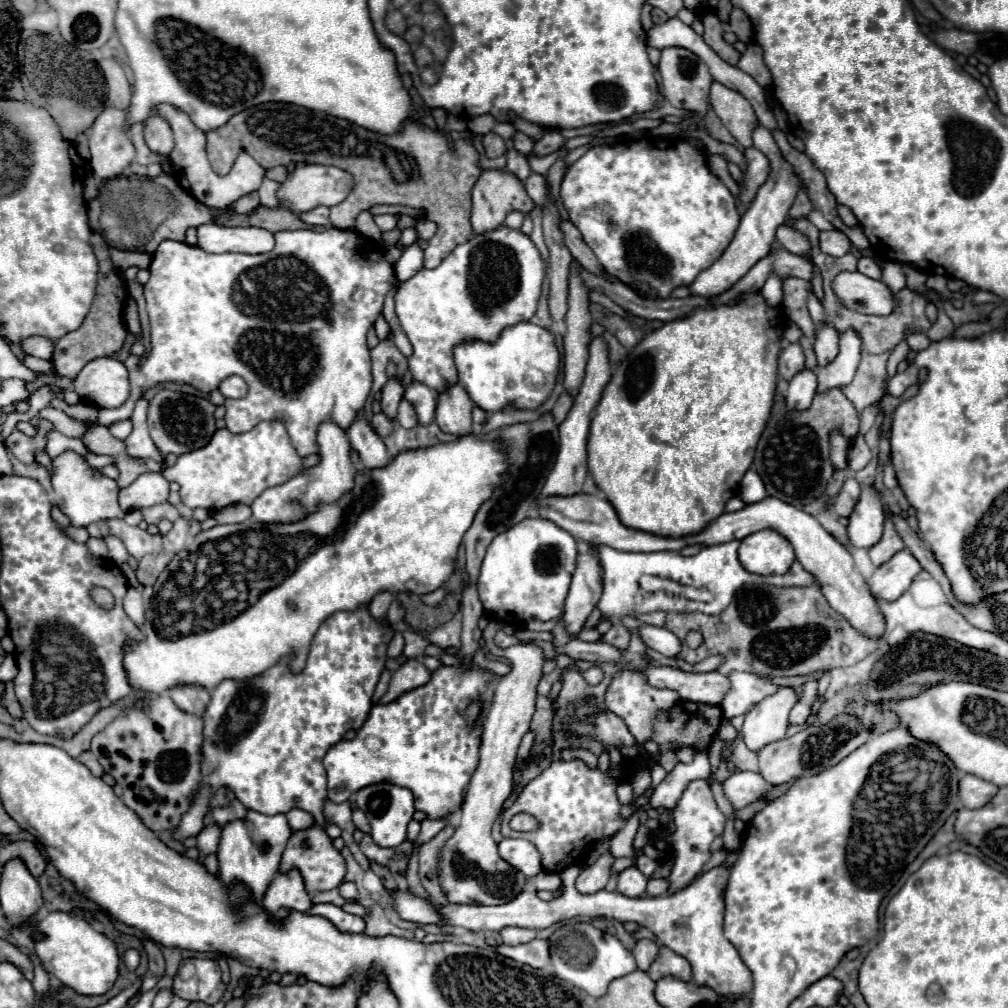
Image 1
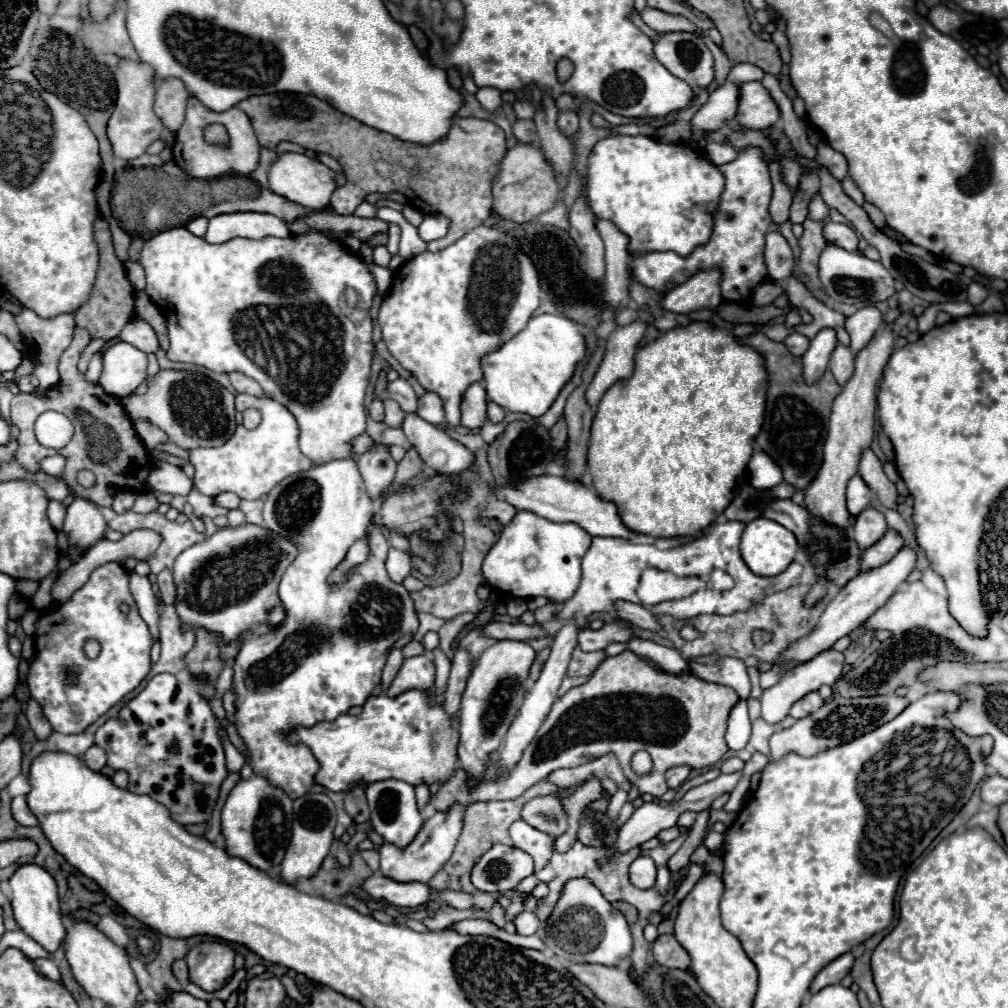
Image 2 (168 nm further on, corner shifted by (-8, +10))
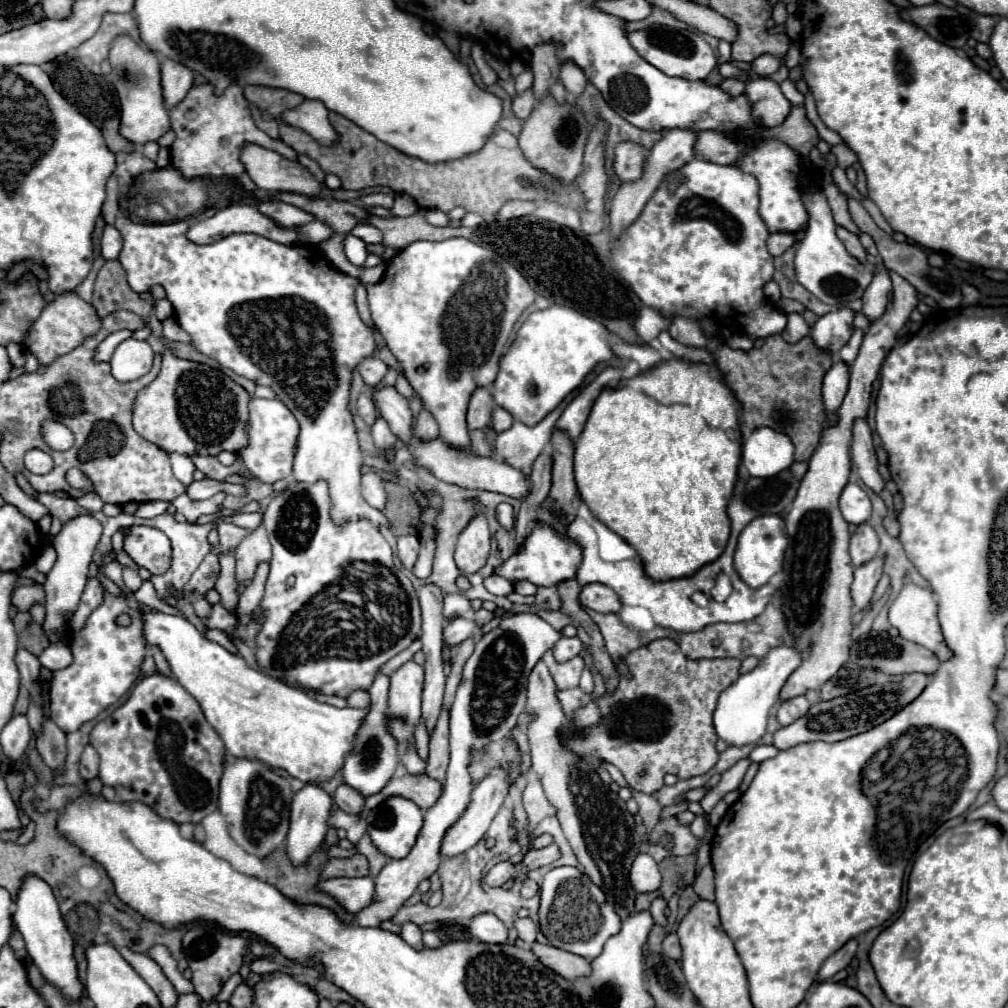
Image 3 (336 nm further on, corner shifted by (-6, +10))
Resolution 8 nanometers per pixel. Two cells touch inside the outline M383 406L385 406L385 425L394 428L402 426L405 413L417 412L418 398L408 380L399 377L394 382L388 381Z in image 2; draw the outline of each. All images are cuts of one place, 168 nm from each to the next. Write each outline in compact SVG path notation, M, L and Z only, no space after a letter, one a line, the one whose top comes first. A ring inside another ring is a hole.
M399 377L394 382L388 381L384 396L391 398L391 400L396 400L404 413L417 412L418 398L408 380L404 378Z
M384 396L383 406L385 406L385 425L393 426L394 428L401 427L405 413L404 410L401 410L400 404L396 400L391 400L391 398Z

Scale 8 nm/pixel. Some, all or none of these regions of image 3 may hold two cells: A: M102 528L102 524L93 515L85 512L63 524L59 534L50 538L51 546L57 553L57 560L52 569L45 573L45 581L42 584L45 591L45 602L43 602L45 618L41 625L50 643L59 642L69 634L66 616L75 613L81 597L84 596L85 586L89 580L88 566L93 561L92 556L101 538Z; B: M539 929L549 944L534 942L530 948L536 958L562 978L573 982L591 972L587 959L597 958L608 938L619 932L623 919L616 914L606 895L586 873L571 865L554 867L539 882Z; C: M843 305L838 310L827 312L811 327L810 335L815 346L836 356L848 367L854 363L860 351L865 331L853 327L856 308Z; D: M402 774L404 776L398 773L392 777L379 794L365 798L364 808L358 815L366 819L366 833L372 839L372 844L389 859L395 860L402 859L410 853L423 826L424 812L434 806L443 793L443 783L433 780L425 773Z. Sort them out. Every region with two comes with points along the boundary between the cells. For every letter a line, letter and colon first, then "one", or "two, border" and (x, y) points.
A: one
B: two, border (549, 944), (581, 955), (586, 959)
C: two, border (855, 328), (845, 342), (836, 355)
D: two, border (423, 812), (411, 800), (399, 795), (393, 795), (370, 809), (365, 816)

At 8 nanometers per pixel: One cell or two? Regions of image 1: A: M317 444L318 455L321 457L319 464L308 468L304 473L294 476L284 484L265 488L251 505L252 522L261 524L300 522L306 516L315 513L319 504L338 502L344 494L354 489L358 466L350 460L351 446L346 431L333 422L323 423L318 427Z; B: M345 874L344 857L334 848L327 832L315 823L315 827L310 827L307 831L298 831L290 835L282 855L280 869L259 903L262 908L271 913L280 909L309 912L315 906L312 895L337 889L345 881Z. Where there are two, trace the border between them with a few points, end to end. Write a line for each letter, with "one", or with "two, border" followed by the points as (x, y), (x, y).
A: one
B: two, border (279, 871), (295, 867), (303, 878), (306, 890), (312, 894)

